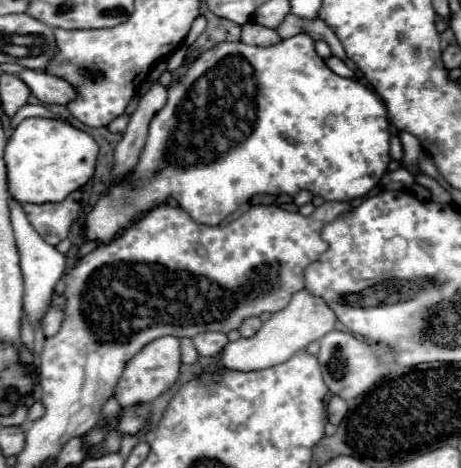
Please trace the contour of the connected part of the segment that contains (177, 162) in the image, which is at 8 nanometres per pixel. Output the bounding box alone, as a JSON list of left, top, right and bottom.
[85,33,391,243]

